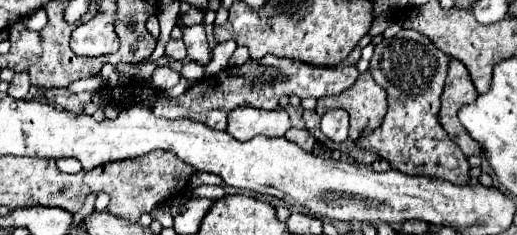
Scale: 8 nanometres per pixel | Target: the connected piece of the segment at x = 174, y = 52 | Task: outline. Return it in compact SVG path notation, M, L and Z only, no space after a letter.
M169 40L165 54L167 54L169 58L173 58L173 60L183 60L183 58L187 56L187 50L185 50L183 40Z

